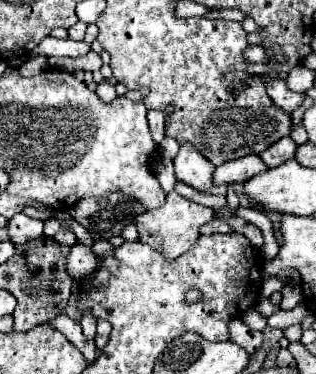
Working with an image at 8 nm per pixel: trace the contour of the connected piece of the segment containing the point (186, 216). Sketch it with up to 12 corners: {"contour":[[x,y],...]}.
{"contour":[[169,192],[137,218],[143,244],[173,260],[215,210]]}

